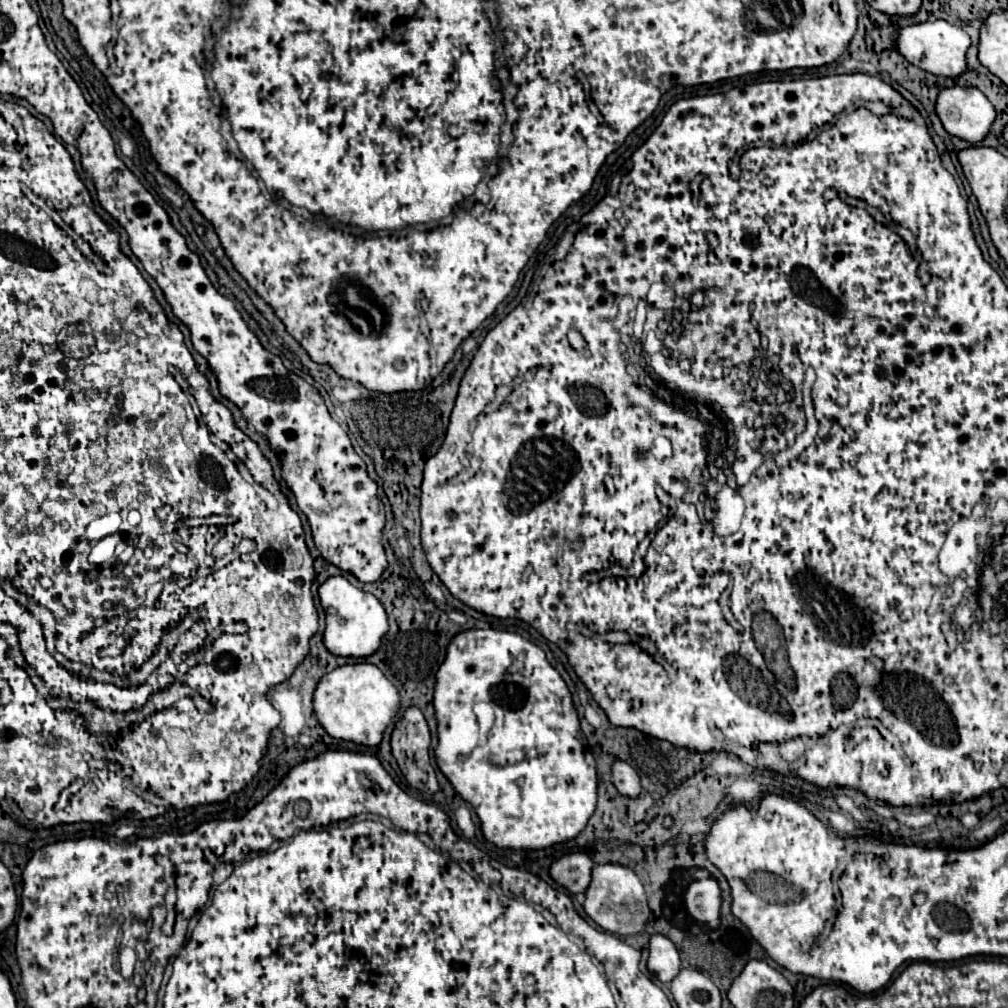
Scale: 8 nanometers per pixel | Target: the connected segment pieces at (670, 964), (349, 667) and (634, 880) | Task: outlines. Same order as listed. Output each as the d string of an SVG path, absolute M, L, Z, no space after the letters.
M653 934L649 938L647 968L661 982L671 982L677 976L677 972L681 970L681 960L679 960L679 952L675 944L669 938L661 934Z
M345 664L327 672L315 692L313 692L313 710L319 724L333 738L351 740L363 746L377 746L383 738L385 728L399 710L397 688L385 680L381 670L373 664Z
M595 864L593 866L591 884L585 890L585 898L583 898L583 910L603 930L619 934L619 936L641 932L649 918L649 906L647 906L641 880L635 876L633 870L619 866L619 864Z

